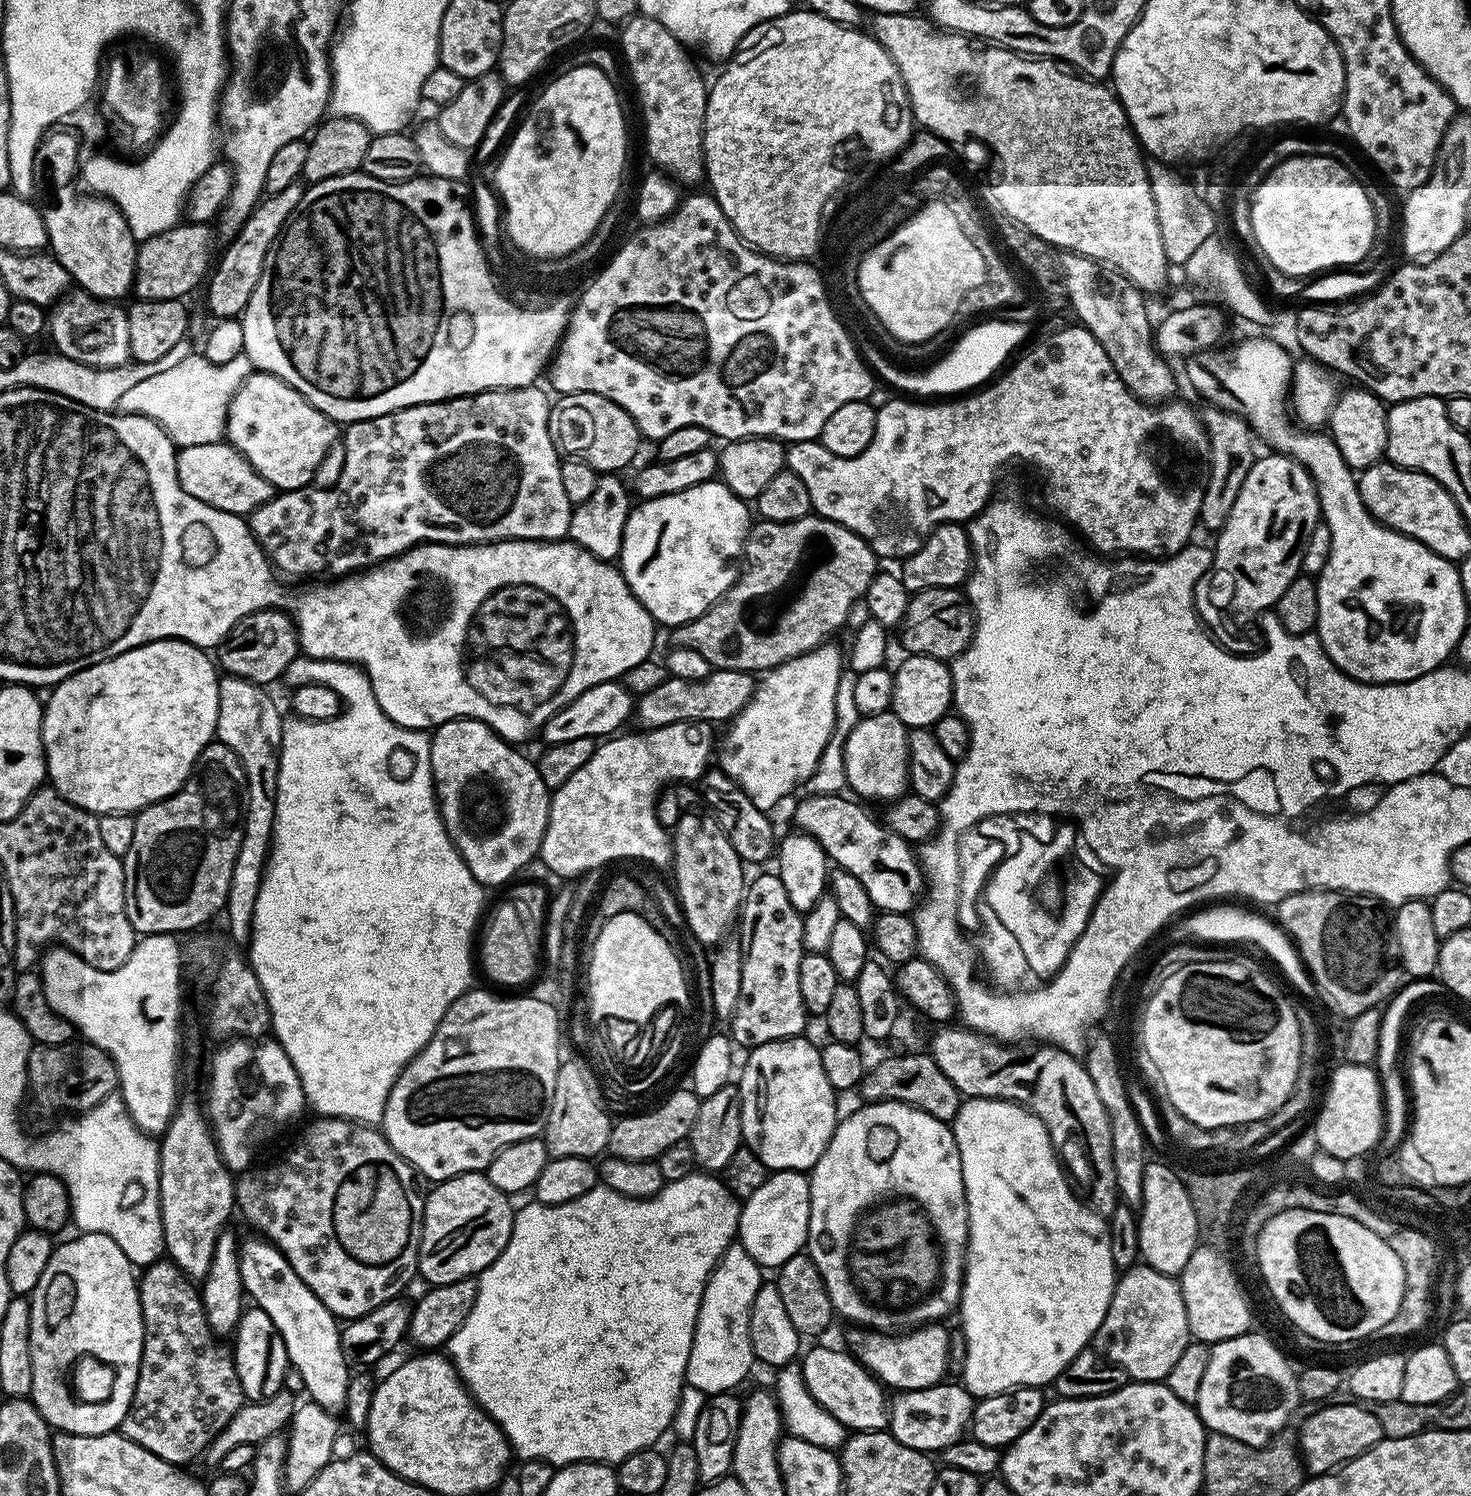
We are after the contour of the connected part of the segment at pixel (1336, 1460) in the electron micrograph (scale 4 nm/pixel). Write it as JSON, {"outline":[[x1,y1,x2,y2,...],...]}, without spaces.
{"outline":[[1332,1402,1310,1415,1298,1431,1298,1450,1305,1471,1309,1475,1324,1475,1362,1455,1384,1438,1384,1431,1375,1411,1356,1402,1336,1404]]}

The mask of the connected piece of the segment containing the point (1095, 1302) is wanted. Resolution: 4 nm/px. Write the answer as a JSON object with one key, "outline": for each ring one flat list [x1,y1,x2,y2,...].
{"outline":[[971,1098,965,1099,960,1105,958,1114,955,1120,951,1121,950,1127,954,1138,958,1142,958,1154,962,1158,962,1182,966,1190,966,1202,968,1203,968,1253,964,1259,964,1285,960,1291,960,1307,958,1309,958,1317,960,1316,960,1324,958,1324,959,1331,966,1334,966,1366,962,1373,962,1383,968,1389,968,1393,973,1398,983,1398,985,1396,993,1396,999,1392,1009,1392,1011,1388,1040,1388,1044,1384,1051,1385,1055,1381,1058,1374,1062,1374,1062,1370,1070,1361,1076,1357,1077,1354,1084,1348,1089,1347,1093,1343,1098,1326,1102,1326,1102,1318,1106,1318,1106,1310,1110,1306,1110,1298,1116,1289,1116,1282,1118,1279,1118,1269,1114,1266,1114,1258,1110,1258,1110,1234,1108,1233,1108,1221,1105,1217,1092,1211,1091,1207,1083,1199,1072,1193,1072,1188,1068,1185,1068,1180,1064,1177,1064,1172,1060,1169,1060,1164,1056,1161,1058,1155,1057,1149,1052,1142,1052,1135,1046,1130,1046,1126,1040,1119,1027,1108,1023,1108,1021,1104,1015,1104,1012,1100,973,1100]]}

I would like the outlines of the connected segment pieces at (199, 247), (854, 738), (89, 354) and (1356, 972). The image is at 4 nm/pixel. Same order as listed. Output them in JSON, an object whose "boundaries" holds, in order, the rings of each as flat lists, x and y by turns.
{"boundaries":[[[180,222,175,228,143,241,136,249,135,299,178,300,187,297,187,292,194,291,199,284,201,287,214,260,210,229,207,223]],[[891,710,859,717,845,742,845,778,847,787,853,788,857,797,891,802,909,791,908,733,909,729]],[[73,287,51,305,47,331,57,353,91,368,121,368,129,363,130,326,128,314,119,303,100,300,82,288]],[[1313,890,1295,892,1282,898,1274,906,1274,920,1283,928,1285,936,1296,946,1313,985,1324,995,1324,1000,1340,1016,1356,1017,1368,1008,1383,1005,1401,987,1402,969,1398,942,1392,929,1389,909,1372,896,1357,892]]]}

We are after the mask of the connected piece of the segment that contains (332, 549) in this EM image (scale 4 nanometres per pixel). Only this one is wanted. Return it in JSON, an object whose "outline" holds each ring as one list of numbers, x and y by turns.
{"outline":[[540,386,530,388,495,388,489,392,479,392,473,396,456,396,453,400,439,400,437,404,419,404,413,408,403,408,397,412,391,412,378,418,369,420,359,420,353,424,347,425,342,432,342,443,346,450,346,466,342,466,342,478,333,488,318,488,309,486,307,488,294,488,281,491,268,500,264,505,258,506,251,515,247,517,248,526,251,528,254,538,259,542,261,550,268,555,272,561,272,567,281,577,284,576,312,576,308,578,343,578,349,574,355,574,361,570,367,570,373,564,378,564,382,560,388,560,391,556,398,555,399,552,405,552,408,548,414,548,418,544,497,544,500,540,562,540,568,535,570,518,574,505,566,498,566,489,562,486,562,470,560,469,562,457,556,451,556,443,550,438,548,429,548,419,552,413,552,404,548,400,549,393,543,392]]}

